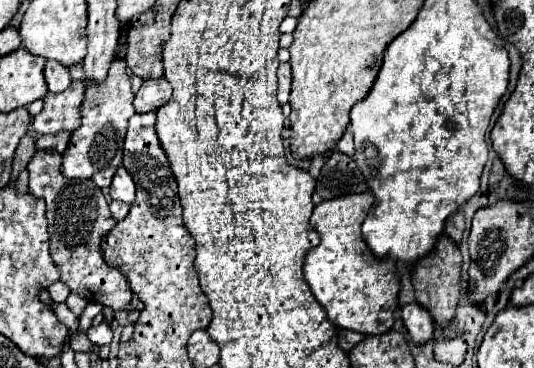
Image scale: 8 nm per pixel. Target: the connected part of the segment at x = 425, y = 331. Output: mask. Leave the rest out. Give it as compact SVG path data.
M411 302L403 306L403 322L411 334L411 340L415 344L423 344L433 338L433 318L429 310L423 310L421 304Z

